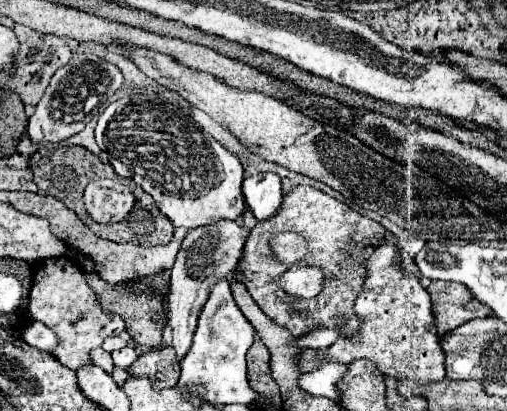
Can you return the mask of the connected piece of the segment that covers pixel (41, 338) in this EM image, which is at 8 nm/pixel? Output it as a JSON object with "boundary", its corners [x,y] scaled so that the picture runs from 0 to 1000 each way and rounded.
{"boundary":[[[61,783],[53,798],[49,798],[49,813],[45,813],[45,827],[77,852],[89,852],[89,856],[105,856],[105,847],[112,842],[112,818],[81,783]]]}

